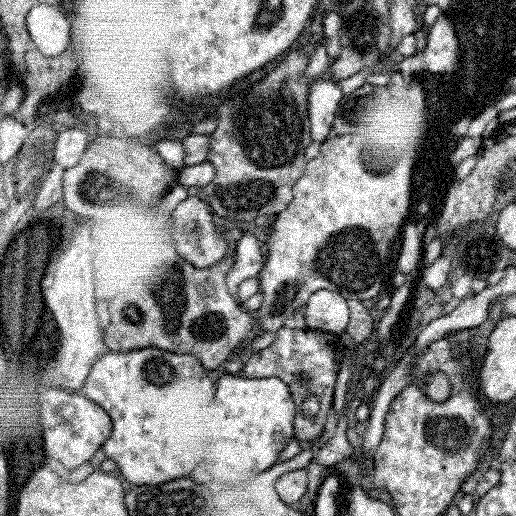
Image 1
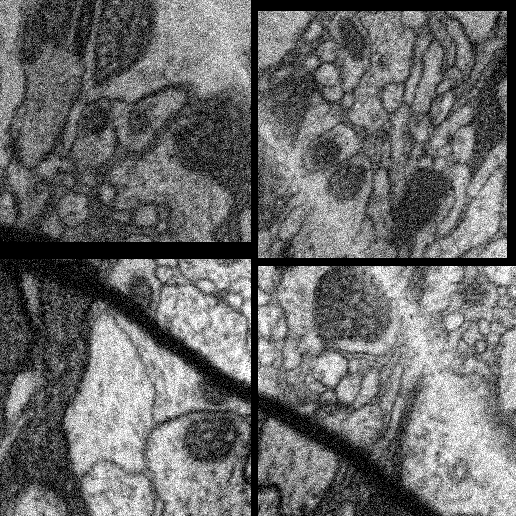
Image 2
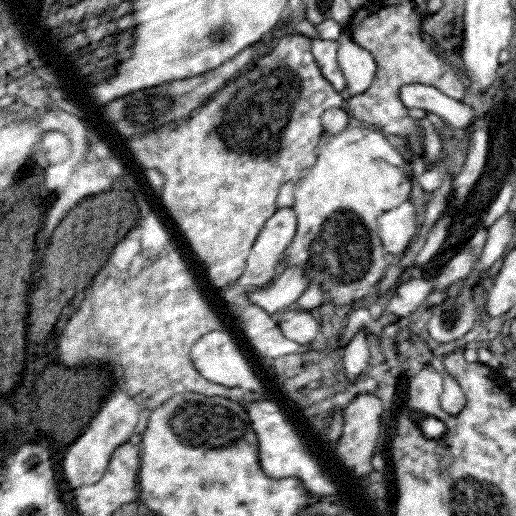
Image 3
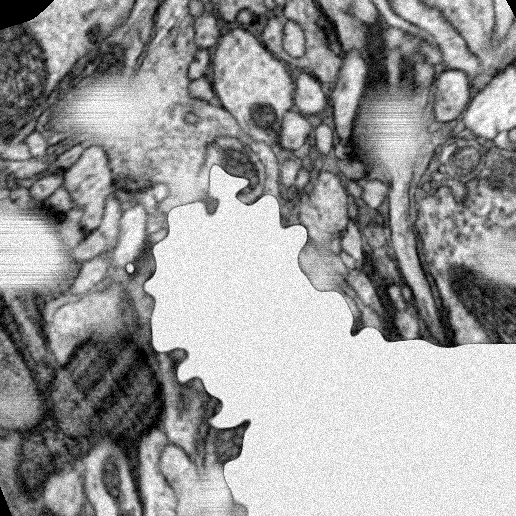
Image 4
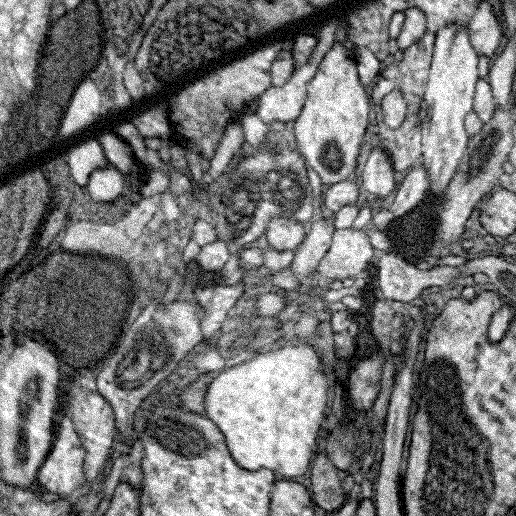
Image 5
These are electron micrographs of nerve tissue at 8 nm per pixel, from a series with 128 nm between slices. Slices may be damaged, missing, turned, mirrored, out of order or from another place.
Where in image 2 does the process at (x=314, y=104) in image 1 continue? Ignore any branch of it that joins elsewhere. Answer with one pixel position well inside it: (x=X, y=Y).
(x=292, y=225)

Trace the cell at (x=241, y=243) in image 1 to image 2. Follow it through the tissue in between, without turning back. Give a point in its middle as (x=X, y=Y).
(x=266, y=318)

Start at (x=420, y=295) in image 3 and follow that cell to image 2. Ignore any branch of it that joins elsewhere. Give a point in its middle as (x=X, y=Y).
(x=482, y=220)

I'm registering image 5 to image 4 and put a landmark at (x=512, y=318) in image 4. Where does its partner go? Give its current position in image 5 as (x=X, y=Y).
(x=459, y=466)

